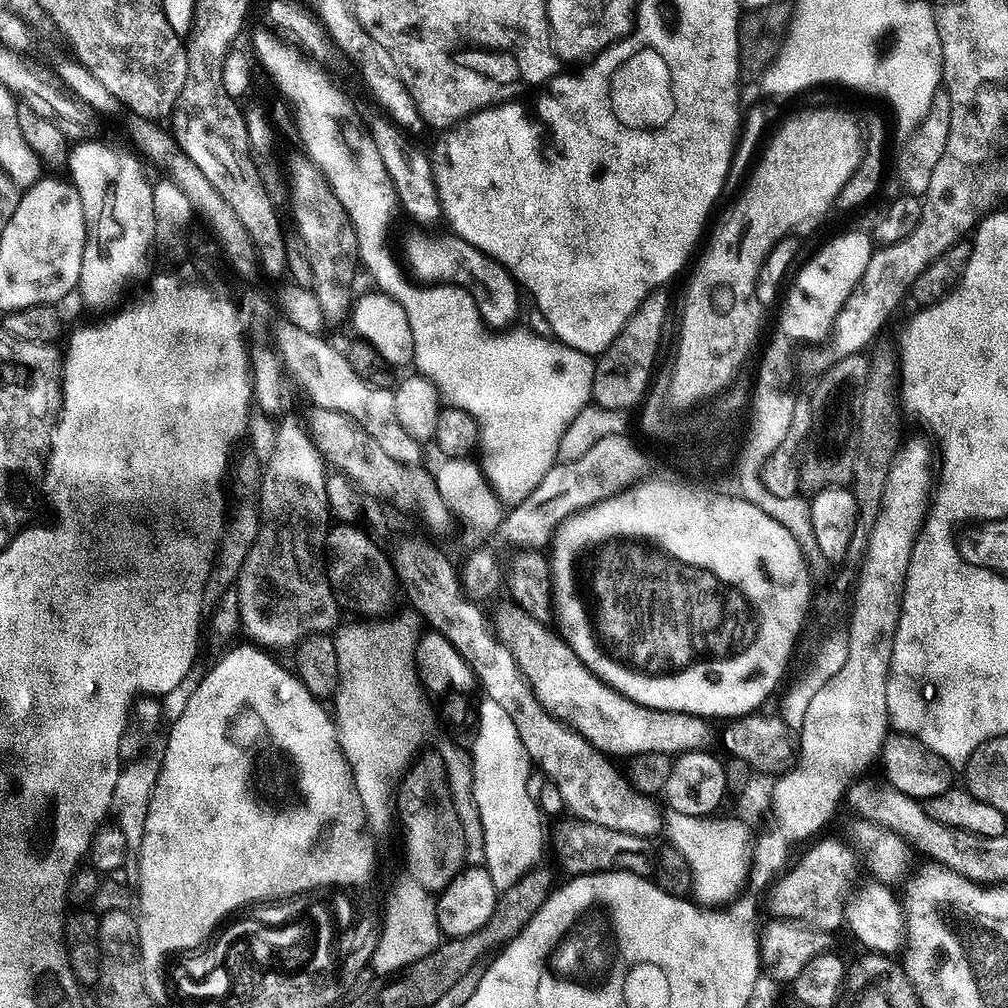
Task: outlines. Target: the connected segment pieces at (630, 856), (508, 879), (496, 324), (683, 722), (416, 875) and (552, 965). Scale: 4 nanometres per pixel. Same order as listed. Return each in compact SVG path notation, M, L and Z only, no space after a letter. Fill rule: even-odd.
M567 818L556 828L556 833L551 833L550 844L556 847L560 855L560 864L572 876L589 876L591 872L629 872L639 876L651 877L656 866L657 849L652 848L653 841L646 837L636 837L634 834L619 833L618 830L610 830L609 827L594 825L592 822L577 818Z
M487 698L478 704L478 719L476 722L476 737L470 749L472 758L472 773L474 774L474 802L478 806L478 816L482 818L482 832L484 834L484 862L495 886L499 890L515 888L518 881L533 871L541 863L546 848L546 832L544 836L544 821L541 807L534 788L528 783L532 780L534 765L526 754L526 746L522 744L518 729L510 714L498 706L498 702Z
M447 234L441 240L408 240L404 244L404 256L408 259L411 275L417 281L429 285L467 285L476 299L481 315L493 329L511 325L520 312L521 289L514 277L494 258L482 250L470 246L460 236Z
M507 602L494 616L496 639L514 654L514 662L530 682L538 702L573 732L584 736L609 757L666 754L678 757L683 752L703 752L712 740L707 719L689 712L663 712L647 708L600 681L570 650L559 631L531 615L515 602ZM548 627L550 629L548 629ZM552 631L552 632L551 632Z
M440 754L423 755L417 755L407 771L401 775L394 797L394 812L398 817L399 827L400 824L404 827L404 860L408 863L407 875L415 880L425 892L440 894L465 867L466 845L464 830L460 827L460 815L455 812L451 802L444 757Z
M595 900L588 908L580 908L572 916L572 924L552 940L552 948L544 952L544 972L556 980L556 984L572 984L583 992L604 992L616 976L616 964L620 964L620 932L616 932L616 916L608 904Z

